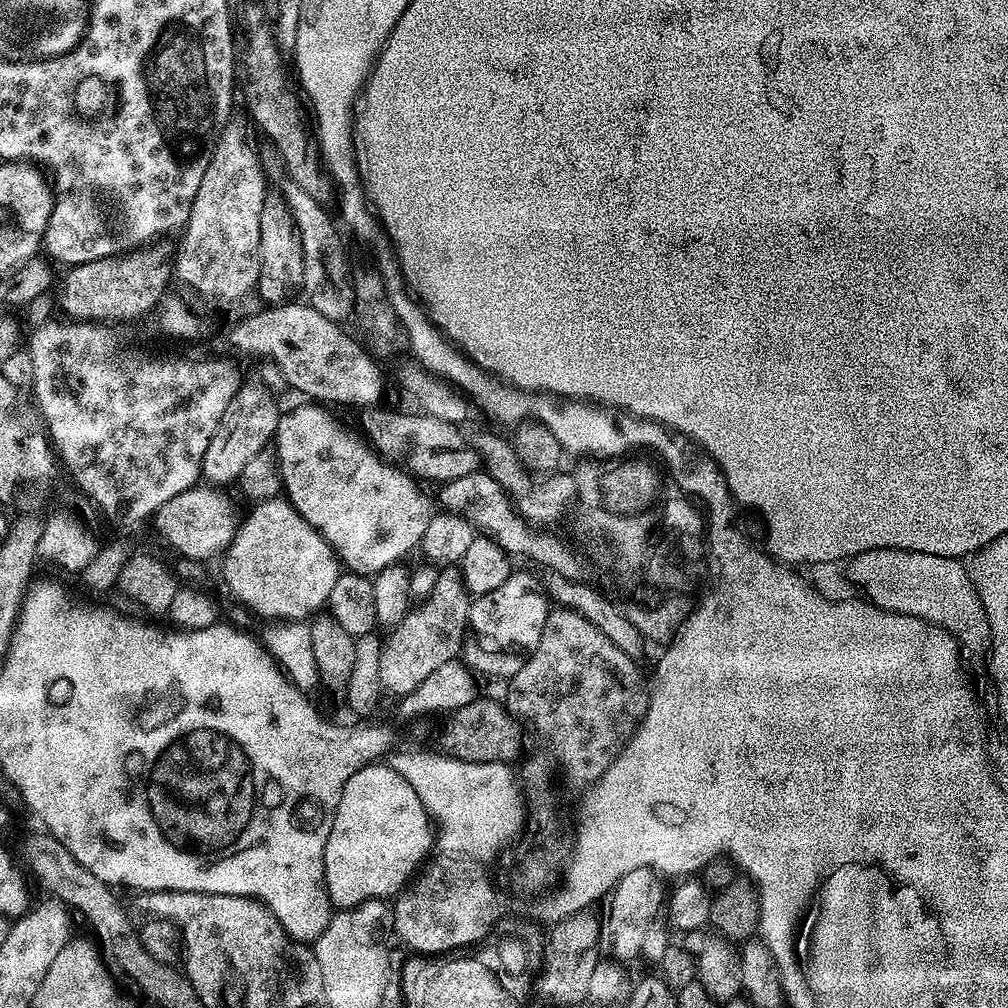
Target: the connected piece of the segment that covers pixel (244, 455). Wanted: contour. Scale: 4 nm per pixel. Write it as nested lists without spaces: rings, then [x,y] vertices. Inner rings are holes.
[[[241,385],[234,398],[230,398],[230,406],[226,406],[226,414],[222,414],[218,430],[214,430],[214,438],[210,438],[210,446],[206,446],[206,454],[200,463],[203,479],[212,486],[235,485],[247,462],[250,462],[255,454],[265,451],[273,441],[281,415],[280,409],[278,410],[277,404],[266,389]]]

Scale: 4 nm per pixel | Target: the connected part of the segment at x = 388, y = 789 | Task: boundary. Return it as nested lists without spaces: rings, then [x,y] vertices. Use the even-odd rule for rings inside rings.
[[[373,762],[359,768],[350,782],[344,784],[338,810],[334,814],[334,826],[326,838],[324,888],[333,909],[356,908],[368,900],[384,900],[403,892],[421,865],[429,859],[428,851],[432,848],[431,823],[430,813],[422,798],[418,798],[414,786],[410,786],[410,782],[406,782],[406,778],[398,774],[391,763]]]

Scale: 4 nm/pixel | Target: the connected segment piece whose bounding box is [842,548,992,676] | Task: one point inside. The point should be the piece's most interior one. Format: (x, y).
(937, 589)

